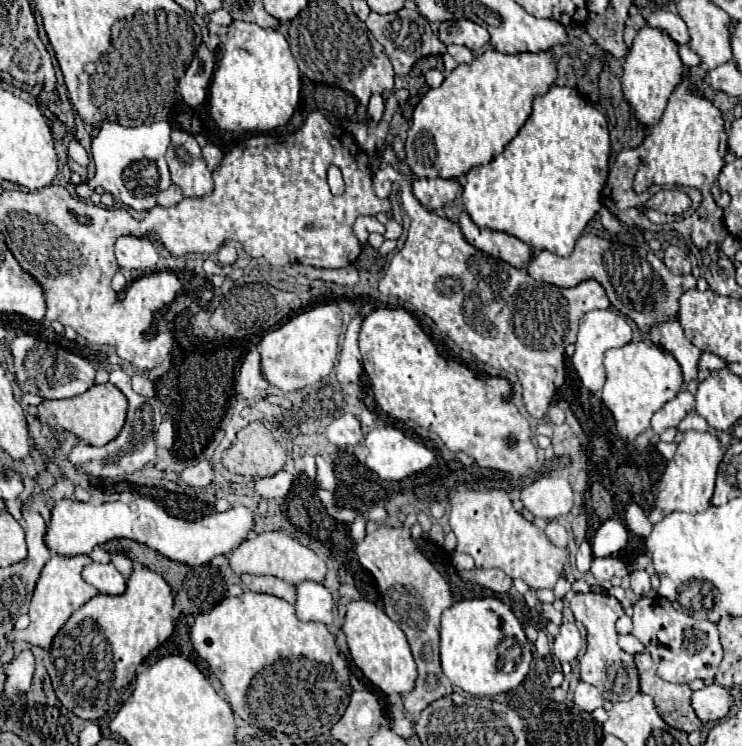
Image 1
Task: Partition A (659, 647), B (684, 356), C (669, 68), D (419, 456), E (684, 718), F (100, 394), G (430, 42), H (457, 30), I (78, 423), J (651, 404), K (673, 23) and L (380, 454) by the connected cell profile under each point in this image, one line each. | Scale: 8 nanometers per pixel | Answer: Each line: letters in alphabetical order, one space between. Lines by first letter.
A
B
C
D L
E
F I
G
H
J
K

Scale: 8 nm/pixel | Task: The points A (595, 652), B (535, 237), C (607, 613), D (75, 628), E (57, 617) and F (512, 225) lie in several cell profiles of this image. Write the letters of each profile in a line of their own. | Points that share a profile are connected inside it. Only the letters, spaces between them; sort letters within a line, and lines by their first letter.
A C
B F
D
E

